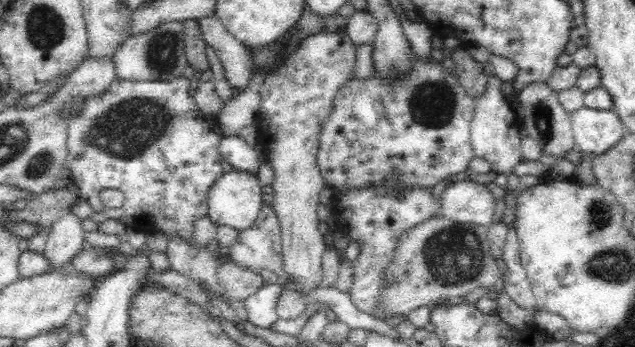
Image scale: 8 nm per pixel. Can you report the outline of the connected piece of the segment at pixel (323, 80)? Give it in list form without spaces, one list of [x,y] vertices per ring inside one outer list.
[[[346,29],[343,31],[337,31],[337,33],[317,33],[317,35],[309,35],[309,37],[305,37],[305,39],[301,40],[301,45],[297,47],[287,59],[277,69],[273,70],[273,73],[269,73],[266,75],[265,82],[260,90],[260,108],[258,111],[258,117],[256,118],[256,123],[253,132],[253,139],[255,142],[260,145],[260,147],[264,150],[266,155],[268,156],[268,163],[273,166],[274,181],[272,183],[272,188],[274,191],[274,212],[278,217],[280,223],[280,234],[282,237],[282,248],[283,248],[283,261],[285,264],[285,270],[287,270],[288,276],[294,277],[294,279],[300,281],[300,285],[304,287],[304,289],[313,289],[318,287],[318,283],[322,278],[322,255],[325,251],[325,241],[323,240],[324,231],[322,224],[318,221],[318,205],[319,195],[321,195],[321,190],[324,187],[323,175],[321,169],[318,165],[318,154],[319,154],[319,137],[321,137],[321,132],[323,131],[323,125],[325,125],[325,121],[329,119],[329,113],[331,113],[331,109],[333,109],[337,95],[340,93],[340,90],[344,87],[347,81],[353,79],[355,73],[355,67],[357,67],[357,48],[358,46],[354,43],[352,38],[346,33]]]

